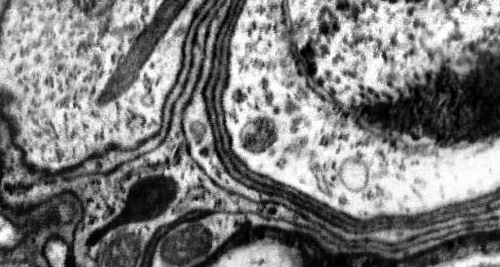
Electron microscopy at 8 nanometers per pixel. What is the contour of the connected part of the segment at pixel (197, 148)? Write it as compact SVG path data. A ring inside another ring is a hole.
M201 79L201 83L197 85L197 89L195 89L195 93L193 93L193 99L189 101L189 105L187 105L187 109L185 109L185 115L183 115L183 131L185 131L185 137L187 137L187 145L189 145L191 157L203 167L203 171L205 171L213 181L221 181L223 187L231 189L233 193L243 195L243 197L249 197L249 199L253 199L253 201L279 201L279 203L285 203L287 207L293 207L295 211L299 211L297 205L293 205L291 201L281 199L279 195L271 195L271 193L265 193L265 191L257 191L257 189L253 189L253 187L247 187L245 183L241 183L241 181L237 181L235 177L229 175L229 171L225 169L225 165L223 165L223 161L221 161L221 157L219 157L219 153L217 153L215 135L213 135L213 127L211 127L211 121L209 121L209 113L207 113L203 89L205 89L205 79Z

